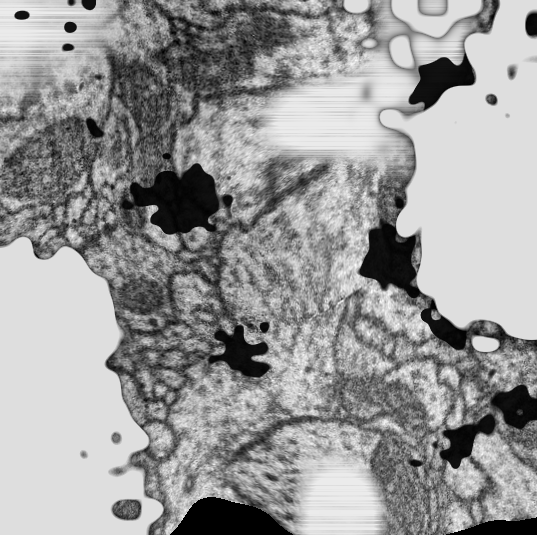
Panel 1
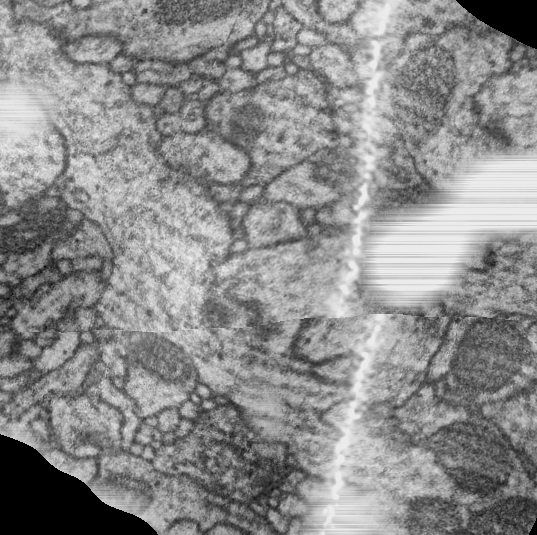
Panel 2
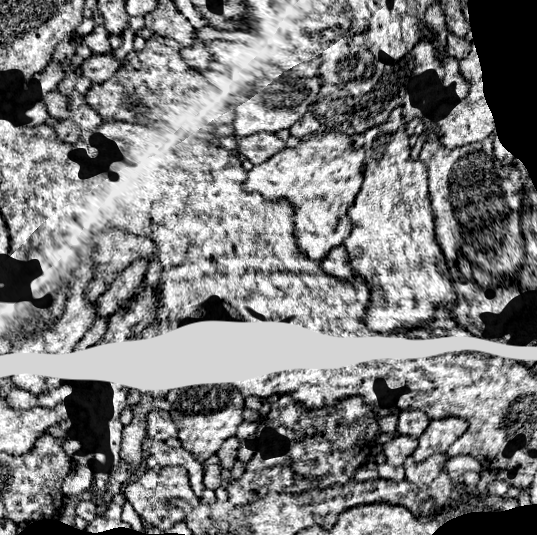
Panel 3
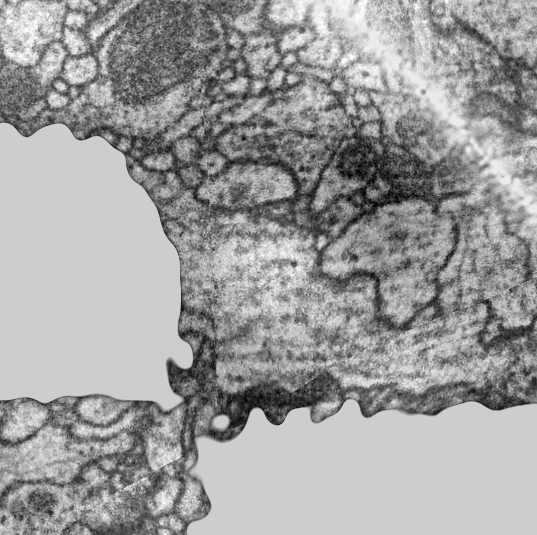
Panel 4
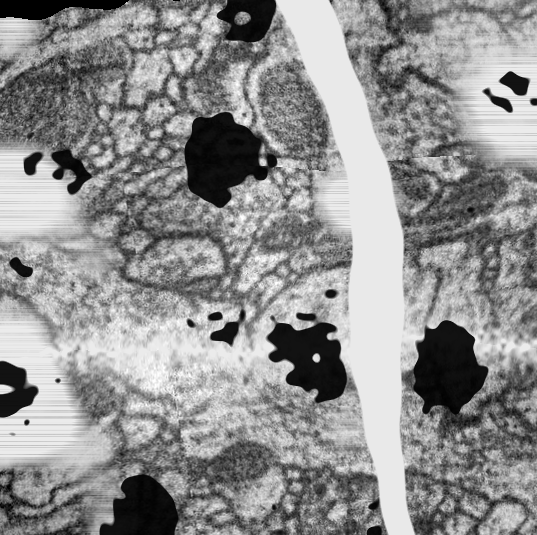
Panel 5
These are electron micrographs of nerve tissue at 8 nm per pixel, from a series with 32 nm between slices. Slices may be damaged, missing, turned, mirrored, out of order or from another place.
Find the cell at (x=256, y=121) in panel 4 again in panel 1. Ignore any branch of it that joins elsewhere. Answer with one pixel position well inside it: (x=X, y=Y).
(x=134, y=266)

